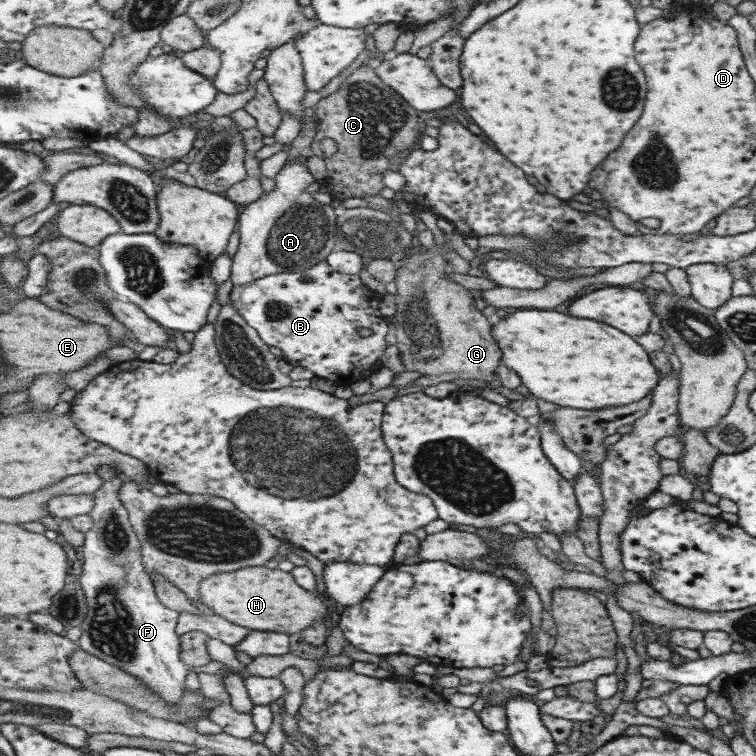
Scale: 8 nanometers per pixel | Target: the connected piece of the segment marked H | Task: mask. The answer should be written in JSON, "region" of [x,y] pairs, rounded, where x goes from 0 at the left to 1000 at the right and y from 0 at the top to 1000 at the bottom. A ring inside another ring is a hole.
{"region":[[[351,749],[319,751],[310,757],[282,759],[276,765],[271,765],[266,770],[265,794],[284,813],[299,817],[316,828],[325,828],[336,835],[374,835],[374,837],[396,841],[401,833],[417,827],[417,821],[434,819],[438,810],[435,799],[419,788],[419,784],[396,774],[385,755],[377,757],[377,754],[351,751]]]}

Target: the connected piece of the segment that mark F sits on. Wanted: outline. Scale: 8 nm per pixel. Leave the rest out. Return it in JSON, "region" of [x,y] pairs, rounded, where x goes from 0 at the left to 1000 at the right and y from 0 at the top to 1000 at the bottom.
{"region":[[[160,628],[152,630],[149,635],[138,638],[138,642],[126,652],[126,672],[119,677],[124,685],[126,693],[118,704],[114,705],[112,718],[107,728],[111,733],[110,767],[107,775],[114,791],[118,794],[118,810],[115,820],[107,828],[108,839],[103,847],[107,858],[130,868],[149,881],[160,884],[173,896],[181,897],[189,902],[189,906],[216,921],[221,929],[221,939],[226,944],[237,942],[237,929],[242,926],[247,915],[247,892],[250,889],[272,890],[284,894],[296,894],[296,880],[292,876],[280,873],[276,878],[265,882],[249,881],[239,872],[239,840],[234,837],[237,825],[237,810],[221,804],[205,783],[202,767],[198,757],[194,755],[193,746],[189,745],[188,714],[184,713],[183,704],[179,702],[173,692],[171,673],[163,668],[157,648],[164,640]]]}

